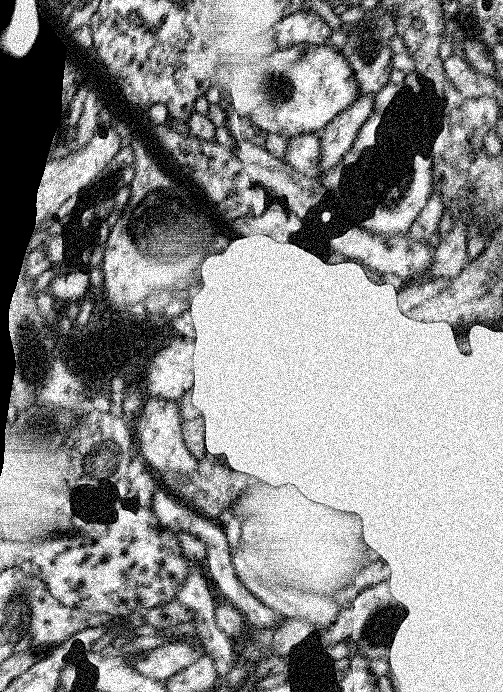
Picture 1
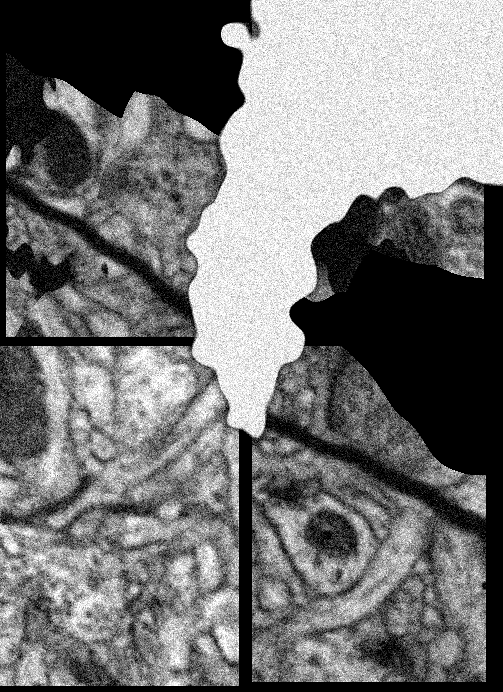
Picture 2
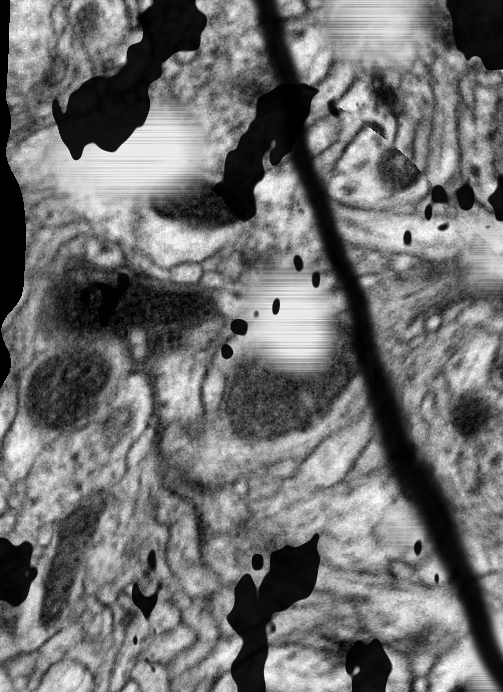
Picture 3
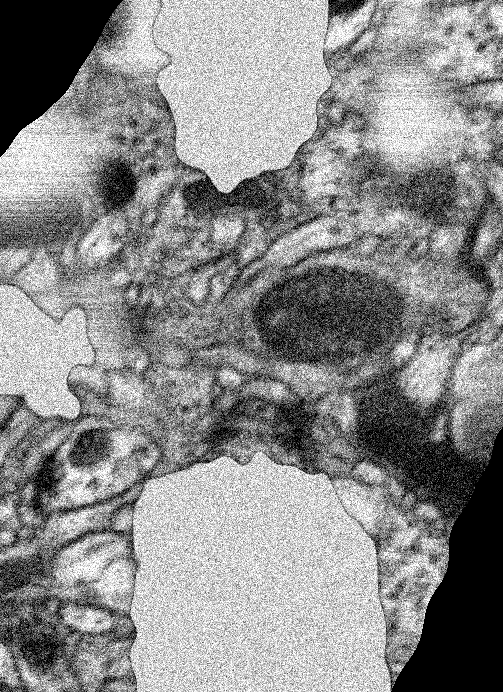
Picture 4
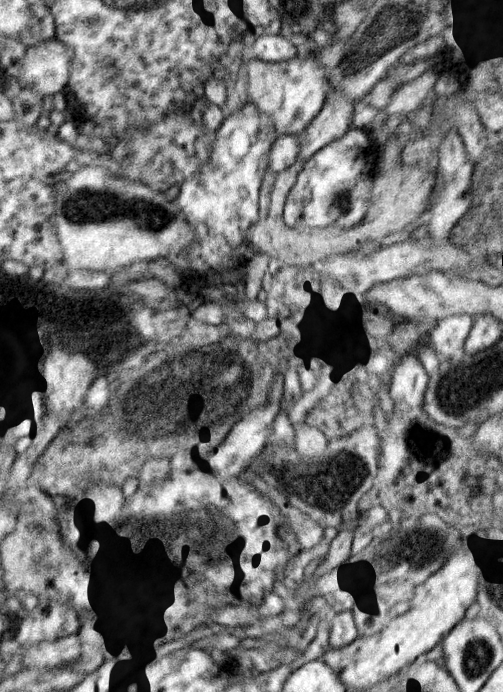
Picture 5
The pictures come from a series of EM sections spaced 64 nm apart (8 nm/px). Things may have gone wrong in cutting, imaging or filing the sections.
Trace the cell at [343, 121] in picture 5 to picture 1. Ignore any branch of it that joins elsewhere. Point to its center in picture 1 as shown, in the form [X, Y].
[342, 132]

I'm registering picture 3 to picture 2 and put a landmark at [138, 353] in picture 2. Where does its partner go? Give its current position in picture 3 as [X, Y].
[374, 494]

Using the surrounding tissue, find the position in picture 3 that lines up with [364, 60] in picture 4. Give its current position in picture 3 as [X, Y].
[410, 642]

